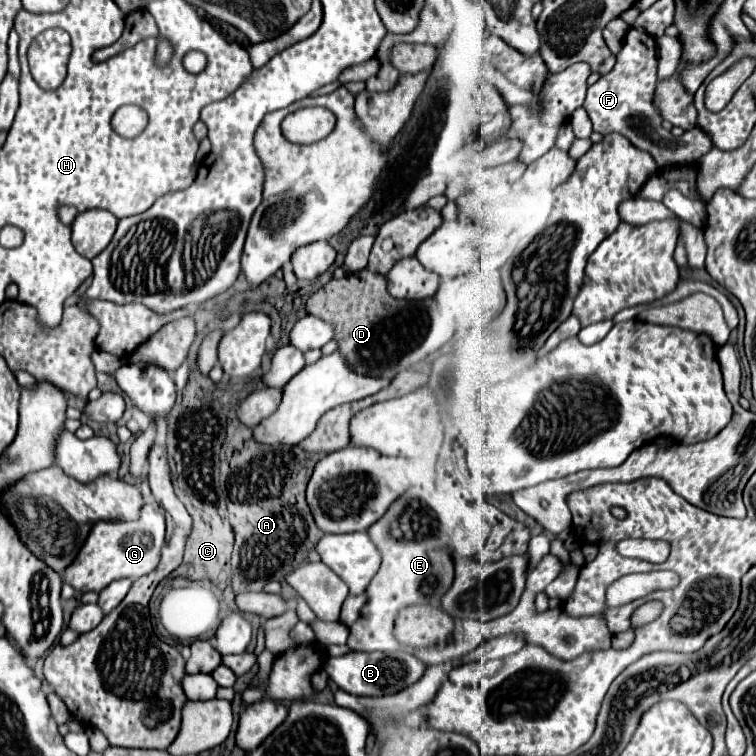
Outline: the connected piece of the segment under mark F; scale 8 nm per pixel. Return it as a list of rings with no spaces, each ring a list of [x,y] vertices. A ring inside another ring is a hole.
[[[629,30],[625,36],[625,44],[621,48],[621,52],[617,54],[617,64],[613,66],[613,70],[605,76],[601,76],[593,86],[587,88],[587,98],[583,102],[583,108],[587,110],[591,122],[593,122],[593,130],[599,134],[609,134],[609,132],[621,132],[627,134],[627,138],[631,138],[631,142],[635,142],[639,148],[651,152],[651,156],[655,158],[657,166],[671,166],[671,164],[681,164],[681,162],[697,162],[703,154],[707,154],[713,144],[711,138],[707,136],[707,132],[703,132],[699,126],[685,130],[683,136],[675,138],[671,136],[669,130],[665,130],[661,126],[661,118],[655,114],[655,108],[651,106],[653,102],[653,92],[655,92],[655,78],[657,78],[657,44],[655,38],[637,30]]]

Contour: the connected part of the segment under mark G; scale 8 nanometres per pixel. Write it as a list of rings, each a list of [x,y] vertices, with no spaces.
[[[157,502],[145,504],[141,508],[141,516],[133,522],[97,522],[91,528],[91,534],[87,538],[87,542],[83,544],[79,558],[75,558],[75,562],[65,570],[65,582],[69,582],[75,590],[79,592],[101,592],[109,582],[117,580],[117,578],[139,578],[145,576],[149,572],[153,572],[159,564],[161,558],[161,546],[165,542],[165,514],[163,508]]]

